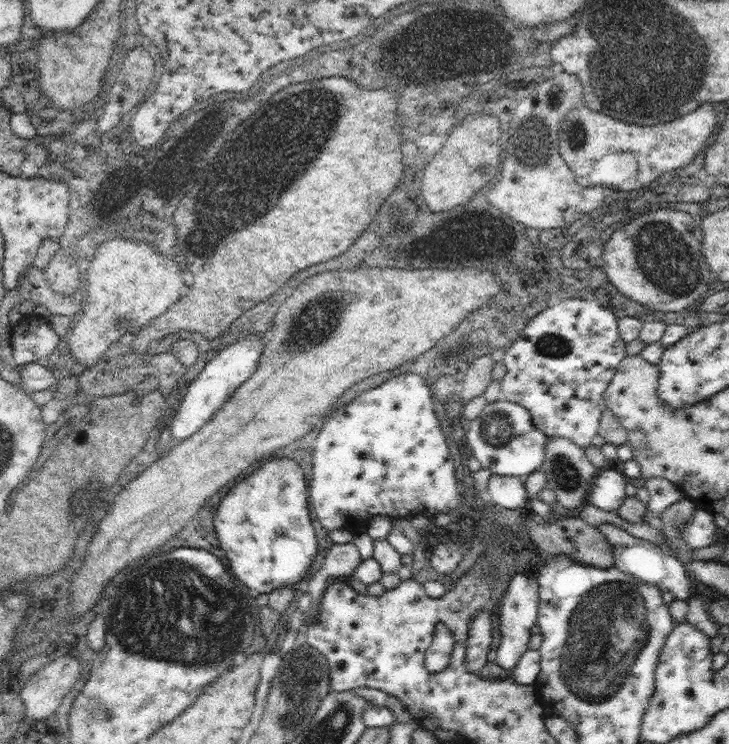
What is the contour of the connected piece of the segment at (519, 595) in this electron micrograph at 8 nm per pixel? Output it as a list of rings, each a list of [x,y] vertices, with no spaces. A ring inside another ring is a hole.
[[[515,574],[508,584],[503,596],[502,614],[499,620],[499,627],[502,631],[499,648],[496,650],[495,662],[510,673],[517,666],[524,652],[529,650],[530,630],[537,625],[537,612],[539,607],[538,581],[526,574]]]

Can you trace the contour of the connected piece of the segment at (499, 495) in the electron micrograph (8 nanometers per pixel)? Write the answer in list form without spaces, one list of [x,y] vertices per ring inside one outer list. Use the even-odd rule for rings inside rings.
[[[492,474],[487,483],[487,492],[492,497],[492,502],[504,508],[528,507],[530,498],[526,494],[524,479],[517,476]]]

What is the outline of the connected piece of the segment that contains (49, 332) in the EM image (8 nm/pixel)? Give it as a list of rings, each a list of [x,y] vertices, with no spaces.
[[[44,322],[30,327],[30,324],[22,324],[12,329],[10,342],[13,348],[13,358],[18,366],[28,362],[43,360],[52,354],[56,343],[61,340],[58,334]]]

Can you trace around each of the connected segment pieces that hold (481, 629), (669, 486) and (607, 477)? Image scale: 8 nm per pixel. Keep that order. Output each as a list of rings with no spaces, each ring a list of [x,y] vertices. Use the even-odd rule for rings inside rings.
[[[480,609],[470,619],[468,626],[468,639],[465,644],[465,664],[469,671],[480,674],[487,664],[487,654],[491,651],[491,625],[490,611]]]
[[[646,478],[639,484],[647,488],[650,493],[650,501],[647,503],[647,511],[643,520],[644,524],[658,521],[661,512],[685,498],[682,488],[676,482],[670,482],[666,478]]]
[[[613,467],[600,470],[587,497],[588,503],[608,511],[617,512],[627,495],[624,491],[629,479]]]

